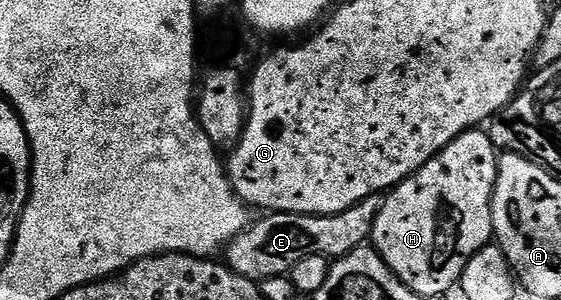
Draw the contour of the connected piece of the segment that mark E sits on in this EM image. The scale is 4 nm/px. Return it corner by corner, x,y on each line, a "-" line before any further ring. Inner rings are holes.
377,194
329,216
311,216
293,212
274,212
265,220
249,223
248,227
232,239
226,249
227,267
239,276
253,282
263,282
272,276
291,273
302,258
327,256
339,258
369,243
372,227
384,205
384,196

